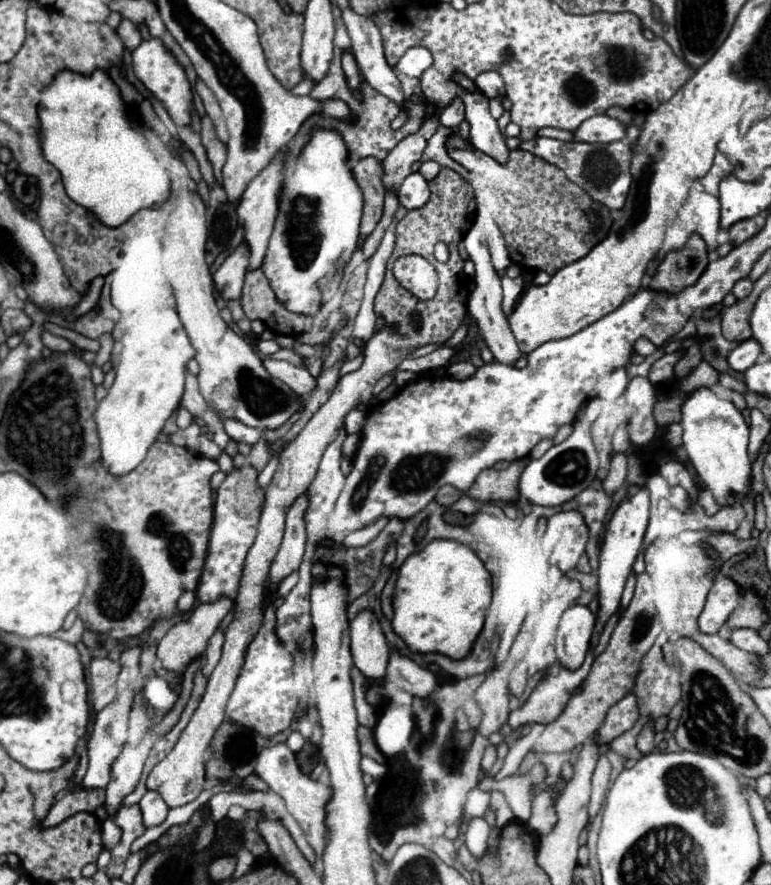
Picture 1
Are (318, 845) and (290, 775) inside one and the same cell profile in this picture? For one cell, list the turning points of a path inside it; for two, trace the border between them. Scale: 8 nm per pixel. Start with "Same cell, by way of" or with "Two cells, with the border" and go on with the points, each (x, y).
Same cell, by way of (315, 831), (305, 805)

